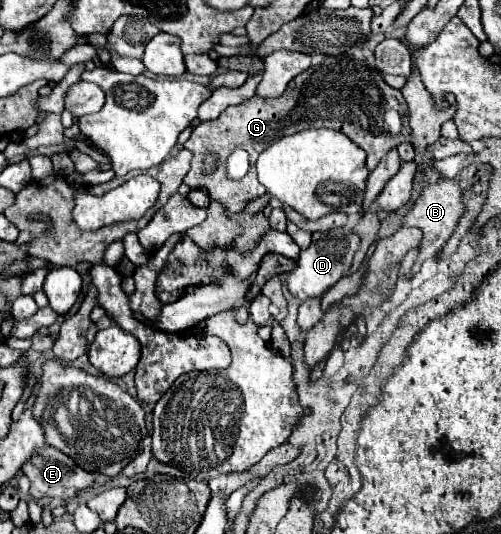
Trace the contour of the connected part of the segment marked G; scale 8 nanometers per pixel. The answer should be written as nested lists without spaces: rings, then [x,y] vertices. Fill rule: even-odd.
[[[345,61],[337,65],[313,65],[303,73],[299,73],[295,81],[291,81],[283,97],[267,99],[267,97],[253,95],[251,99],[235,107],[227,107],[217,119],[199,123],[193,129],[189,141],[185,143],[185,149],[193,153],[193,159],[191,159],[191,169],[185,175],[183,183],[189,189],[207,189],[211,199],[223,203],[231,215],[237,215],[247,207],[249,201],[265,195],[263,185],[257,181],[257,171],[255,171],[257,157],[281,137],[299,133],[303,129],[317,129],[317,127],[343,131],[351,141],[355,141],[367,153],[369,171],[377,167],[379,159],[389,149],[405,141],[411,141],[407,103],[401,91],[391,89],[383,81],[377,69],[369,67],[363,61]],[[235,149],[245,149],[249,153],[249,163],[251,163],[247,175],[239,181],[227,179],[227,157]],[[207,151],[219,157],[219,165],[211,175],[201,173]]]

